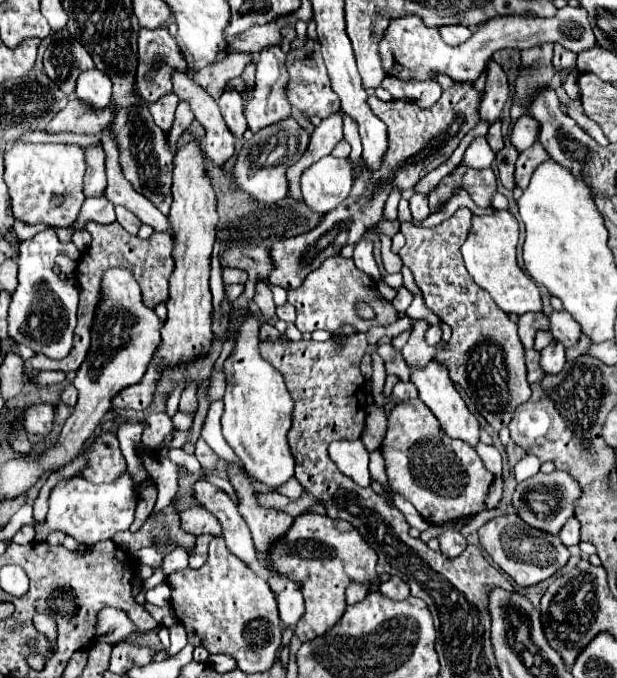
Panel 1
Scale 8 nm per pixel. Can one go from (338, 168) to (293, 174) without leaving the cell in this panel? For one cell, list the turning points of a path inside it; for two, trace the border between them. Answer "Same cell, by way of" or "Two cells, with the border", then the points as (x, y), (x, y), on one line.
Two cells, with the border (304, 204), (300, 188), (301, 175), (313, 163), (331, 154)

